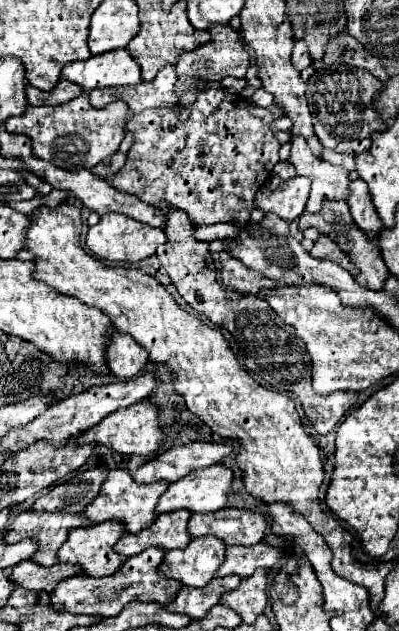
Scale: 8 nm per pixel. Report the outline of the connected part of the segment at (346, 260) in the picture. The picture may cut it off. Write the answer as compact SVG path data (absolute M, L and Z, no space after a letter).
M320 235L320 239L314 243L310 255L318 257L318 259L330 259L330 261L336 261L336 263L340 263L344 269L348 269L354 277L358 275L358 269L352 265L352 261L350 261L350 257L346 255L346 251L342 251L340 245L338 245L334 239L326 237L326 235Z

